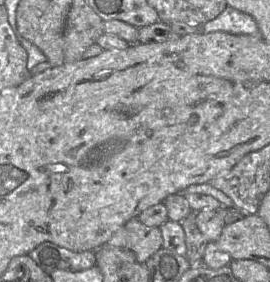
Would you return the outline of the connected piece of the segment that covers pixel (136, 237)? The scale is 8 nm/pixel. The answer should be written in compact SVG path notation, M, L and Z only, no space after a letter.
M133 218L116 231L107 244L131 250L137 261L145 264L163 247L162 233L159 227L146 226L138 218Z

